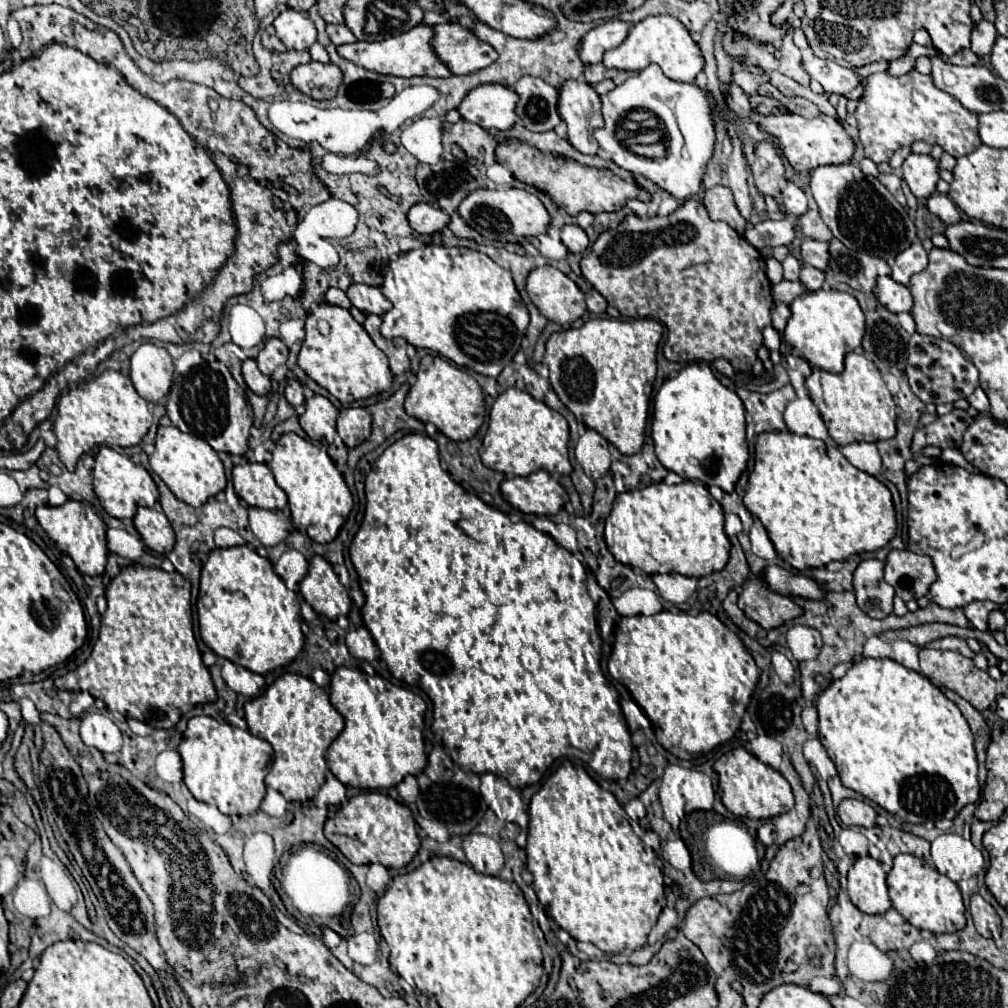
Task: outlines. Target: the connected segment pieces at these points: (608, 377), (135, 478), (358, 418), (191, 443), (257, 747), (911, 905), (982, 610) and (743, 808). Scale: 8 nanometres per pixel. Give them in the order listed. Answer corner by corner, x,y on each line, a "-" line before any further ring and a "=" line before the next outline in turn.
596,317
586,321
580,329
554,333
546,343
544,361
550,369
550,385
560,401
574,413
580,423
604,435
604,439
624,455
636,455
644,443
650,395
656,379
656,349
660,339
662,325
654,319
620,321
=
100,447
96,453
96,463
92,469
94,477
94,493
98,495
104,511
116,519
132,519
138,507
154,507
158,501
158,489
152,481
150,473
142,467
132,463
126,455
116,453
110,447
=
362,407
342,409
338,417
338,435
346,443
346,447
358,447
372,429
372,415
=
174,425
158,427
156,449
150,455
150,467
180,501
192,507
200,507
208,501
208,497
216,495
226,487
226,475
222,461
218,459
218,453
206,441
186,435
=
200,715
188,721
178,753
184,763
184,783
198,801
216,805
226,815
252,815
260,809
266,795
264,777
274,755
268,741
230,723
=
898,855
886,877
892,907
916,929
930,933
956,933
966,925
966,907
958,885
914,855
=
972,601
970,605
964,607
964,615
972,623
972,627
980,631
988,631
988,613
992,609
998,609
998,605
992,601
=
744,747
732,749
730,753
724,753
716,763
714,771
718,775
718,793
724,803
724,807
736,815
746,819
770,819
782,813
788,813
794,807
794,795
788,785
788,781
772,767
758,761
752,753
748,753

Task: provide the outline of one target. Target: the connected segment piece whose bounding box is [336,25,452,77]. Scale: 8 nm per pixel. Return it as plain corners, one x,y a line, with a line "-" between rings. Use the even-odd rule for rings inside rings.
418,25
402,35
384,39
384,41
364,41
364,43
348,43
348,45
340,45
336,47
338,55
352,61
358,67
364,67
368,71
380,73
380,75
396,75
396,77
450,77
452,73
448,71
448,67
444,67
444,63
440,63
436,59
436,55
432,55
432,47
428,47
428,39
432,39
432,27
424,27

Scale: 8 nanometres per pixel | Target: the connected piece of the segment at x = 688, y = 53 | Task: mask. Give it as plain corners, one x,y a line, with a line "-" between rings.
652,15
632,25
624,43
612,51
606,51
602,63
608,69
626,69
626,71
640,71
646,69
650,63
656,63
668,79
680,83
692,83
694,77
704,69
704,57
696,41
690,37
686,27
678,19
672,19
670,15

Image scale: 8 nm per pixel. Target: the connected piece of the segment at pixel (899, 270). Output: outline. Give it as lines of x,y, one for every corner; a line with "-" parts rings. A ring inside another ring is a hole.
912,243
912,247
908,247
906,251
902,251
896,259
894,259
894,265
892,265
892,279
896,283
902,283
902,285
908,285
910,277
914,273
920,273
924,271
928,265
928,255
922,247
922,243

